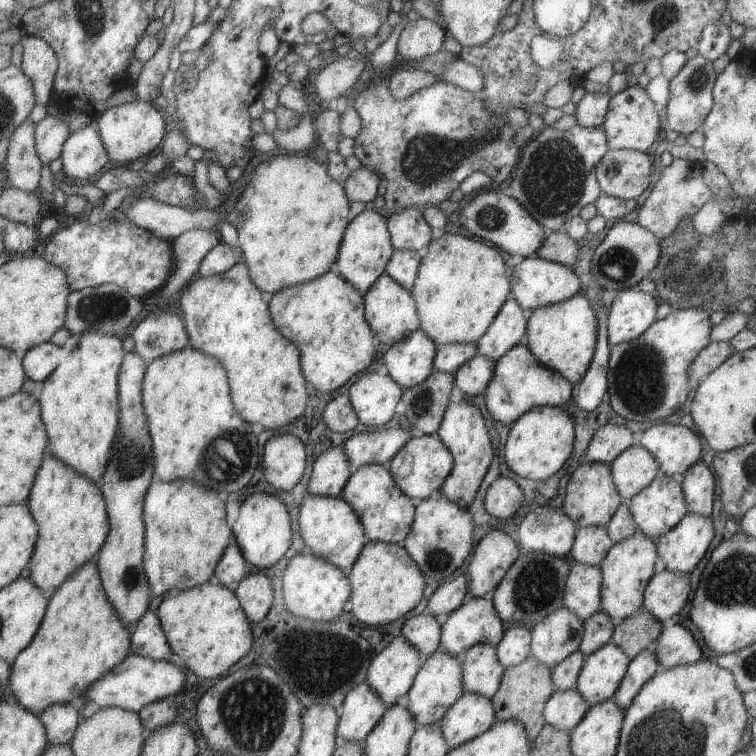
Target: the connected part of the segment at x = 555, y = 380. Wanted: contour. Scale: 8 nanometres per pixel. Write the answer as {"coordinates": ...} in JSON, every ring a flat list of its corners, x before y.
{"coordinates":[[524,341,513,346,494,364,493,378,484,392,485,407,497,422,508,427,529,410,539,406,565,408,571,402,572,385,558,373,543,367,529,352]]}

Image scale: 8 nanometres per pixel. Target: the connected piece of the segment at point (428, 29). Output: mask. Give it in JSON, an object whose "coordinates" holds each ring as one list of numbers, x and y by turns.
{"coordinates":[[419,18,414,22,407,21,403,30,401,30,397,42,397,54,405,59,419,60,425,56,437,52,442,48,443,40,447,32,443,29,440,22]]}

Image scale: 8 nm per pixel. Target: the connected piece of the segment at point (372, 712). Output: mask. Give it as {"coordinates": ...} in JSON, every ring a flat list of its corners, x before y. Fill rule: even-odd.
{"coordinates":[[366,681,349,690,338,710,338,742,363,743,373,726,385,714,386,708]]}

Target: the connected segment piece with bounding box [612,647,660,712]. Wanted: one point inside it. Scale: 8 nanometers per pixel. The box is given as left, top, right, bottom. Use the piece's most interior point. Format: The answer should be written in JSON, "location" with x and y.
{"location":[643,666]}

